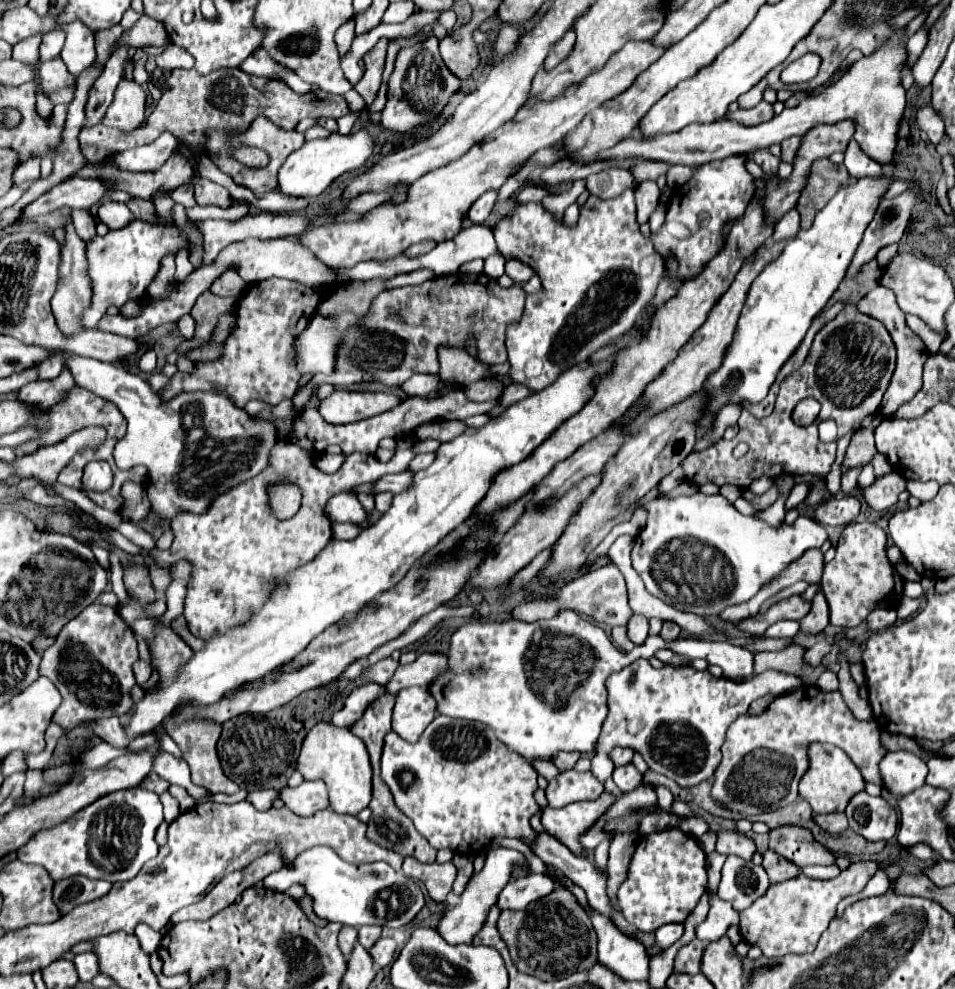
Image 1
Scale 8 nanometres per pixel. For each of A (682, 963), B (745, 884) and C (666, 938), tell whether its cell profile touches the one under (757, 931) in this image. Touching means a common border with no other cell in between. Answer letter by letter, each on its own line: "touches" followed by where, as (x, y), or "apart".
A: apart
B: touches (755, 899)
C: apart

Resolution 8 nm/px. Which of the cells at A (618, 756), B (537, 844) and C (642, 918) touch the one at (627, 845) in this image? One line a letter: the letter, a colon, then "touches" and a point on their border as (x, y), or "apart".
A: apart
B: touches (606, 882)
C: touches (628, 863)

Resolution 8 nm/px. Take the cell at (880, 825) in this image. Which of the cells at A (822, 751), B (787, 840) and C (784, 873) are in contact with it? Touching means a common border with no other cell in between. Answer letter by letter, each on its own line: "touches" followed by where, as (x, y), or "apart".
A: touches (852, 798)
B: apart
C: apart

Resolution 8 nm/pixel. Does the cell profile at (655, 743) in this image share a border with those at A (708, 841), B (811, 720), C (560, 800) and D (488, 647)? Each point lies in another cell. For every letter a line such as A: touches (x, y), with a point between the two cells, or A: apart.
A: apart
B: touches (724, 740)
C: touches (595, 777)
D: touches (606, 697)

